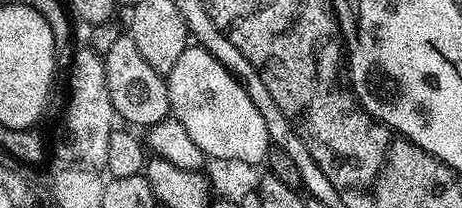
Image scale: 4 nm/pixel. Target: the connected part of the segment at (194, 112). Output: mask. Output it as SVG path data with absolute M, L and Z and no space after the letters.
M187 46L166 77L166 85L173 119L188 130L192 142L207 158L236 158L255 166L267 159L272 141L260 110L256 110L241 80L207 48Z

